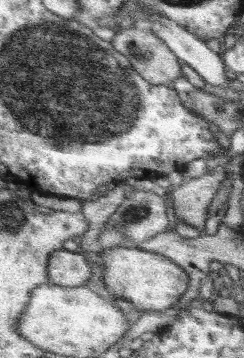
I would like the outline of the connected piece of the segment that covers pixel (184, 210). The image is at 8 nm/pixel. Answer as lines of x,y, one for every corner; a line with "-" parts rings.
217,167
211,173
201,177
184,180
184,182
171,192
172,206
177,221
184,222
192,228
198,228
205,233
207,222
207,208
211,204
221,183
226,178
225,167

